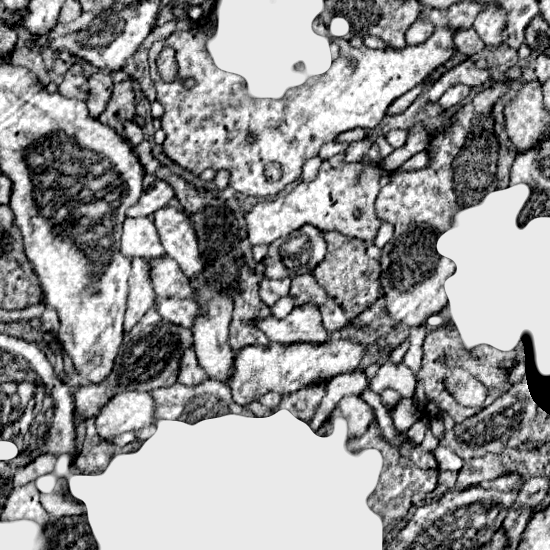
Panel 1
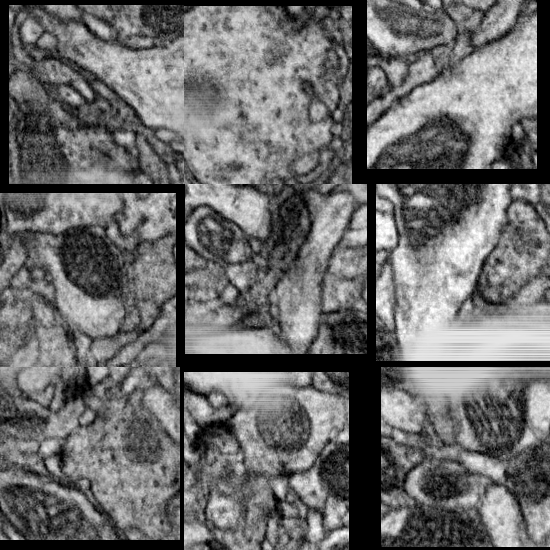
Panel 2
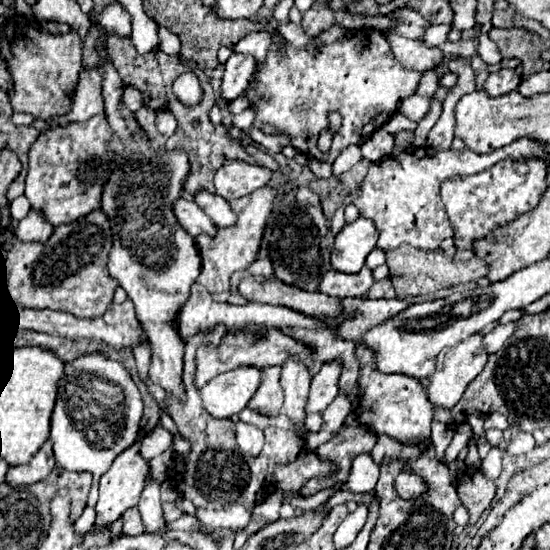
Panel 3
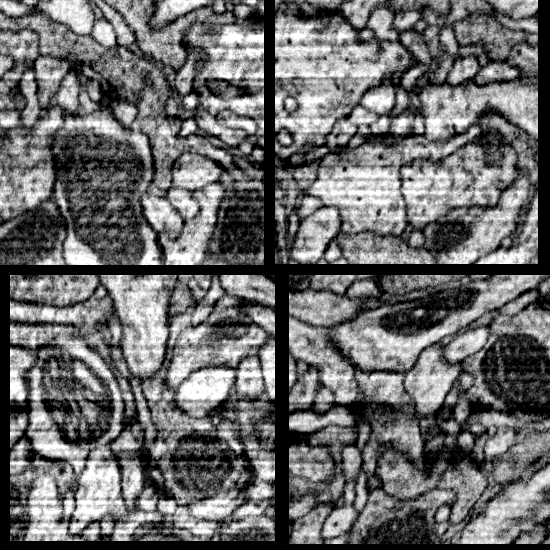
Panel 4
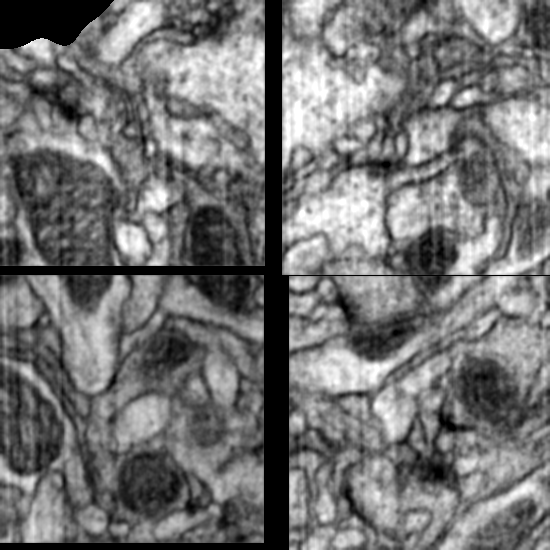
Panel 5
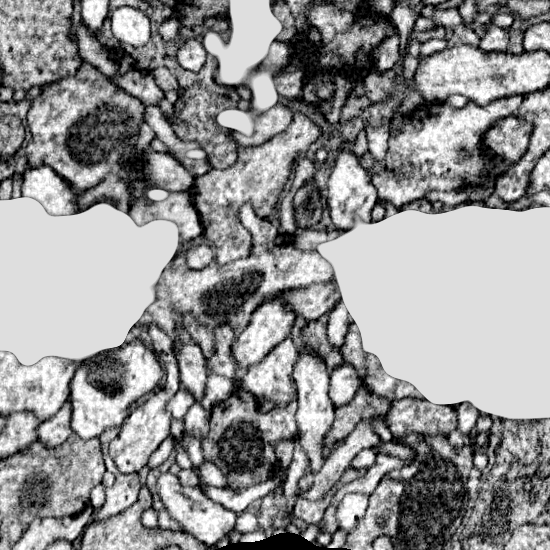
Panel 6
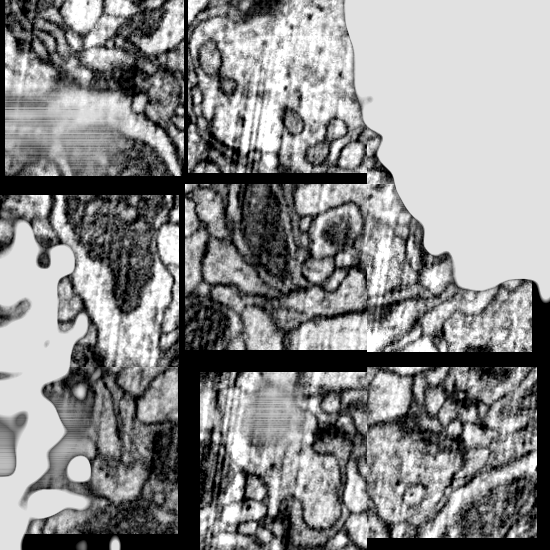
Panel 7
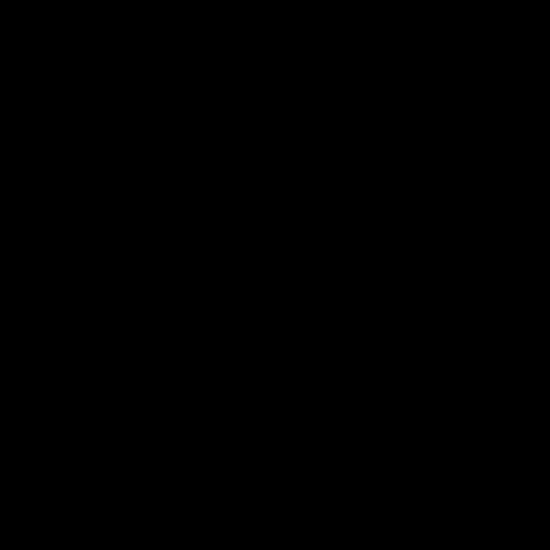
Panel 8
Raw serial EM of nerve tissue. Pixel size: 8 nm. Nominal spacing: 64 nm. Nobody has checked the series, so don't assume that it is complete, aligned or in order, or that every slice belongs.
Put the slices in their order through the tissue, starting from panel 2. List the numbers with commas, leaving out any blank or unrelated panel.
2, 1, 7, 5, 4, 3, 6

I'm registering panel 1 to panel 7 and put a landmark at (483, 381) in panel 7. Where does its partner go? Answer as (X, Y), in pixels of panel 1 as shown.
(453, 401)

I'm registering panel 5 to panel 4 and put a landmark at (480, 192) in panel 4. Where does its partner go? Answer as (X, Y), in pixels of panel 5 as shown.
(463, 216)

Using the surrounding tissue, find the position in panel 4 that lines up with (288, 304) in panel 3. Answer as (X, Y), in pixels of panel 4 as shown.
(269, 296)

